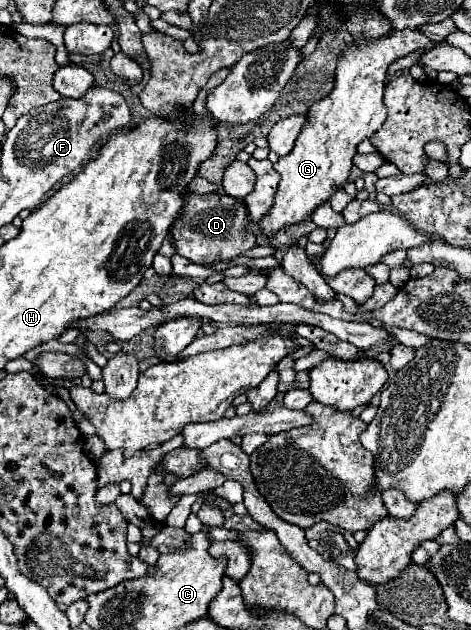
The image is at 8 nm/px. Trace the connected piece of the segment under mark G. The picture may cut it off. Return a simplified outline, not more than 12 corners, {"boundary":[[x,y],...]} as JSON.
{"boundary":[[393,29],[349,43],[335,87],[279,157],[265,237],[299,223],[349,177],[387,119],[387,69],[419,47]]}

